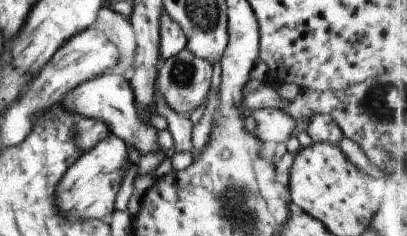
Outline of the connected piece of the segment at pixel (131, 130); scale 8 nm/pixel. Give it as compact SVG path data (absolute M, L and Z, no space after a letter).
M105 72L101 76L97 76L95 80L87 80L87 82L79 84L79 88L65 94L63 106L75 114L99 118L101 122L107 124L110 133L123 140L127 146L137 148L141 155L149 154L149 152L162 152L157 144L157 130L150 126L143 126L143 122L137 118L133 100L129 81L120 75Z

